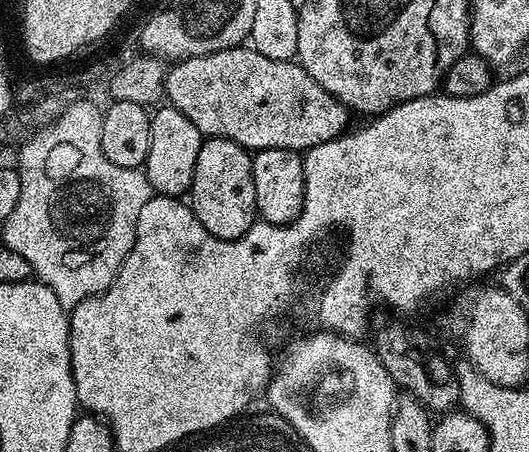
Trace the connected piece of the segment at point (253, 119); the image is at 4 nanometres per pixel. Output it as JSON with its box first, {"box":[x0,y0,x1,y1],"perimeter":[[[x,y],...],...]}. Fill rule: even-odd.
{"box":[167,44,350,152],"perimeter":[[[245,44],[175,63],[167,71],[167,101],[209,138],[234,140],[249,152],[286,148],[306,152],[349,129],[350,111],[300,67],[299,61],[270,60]]]}

